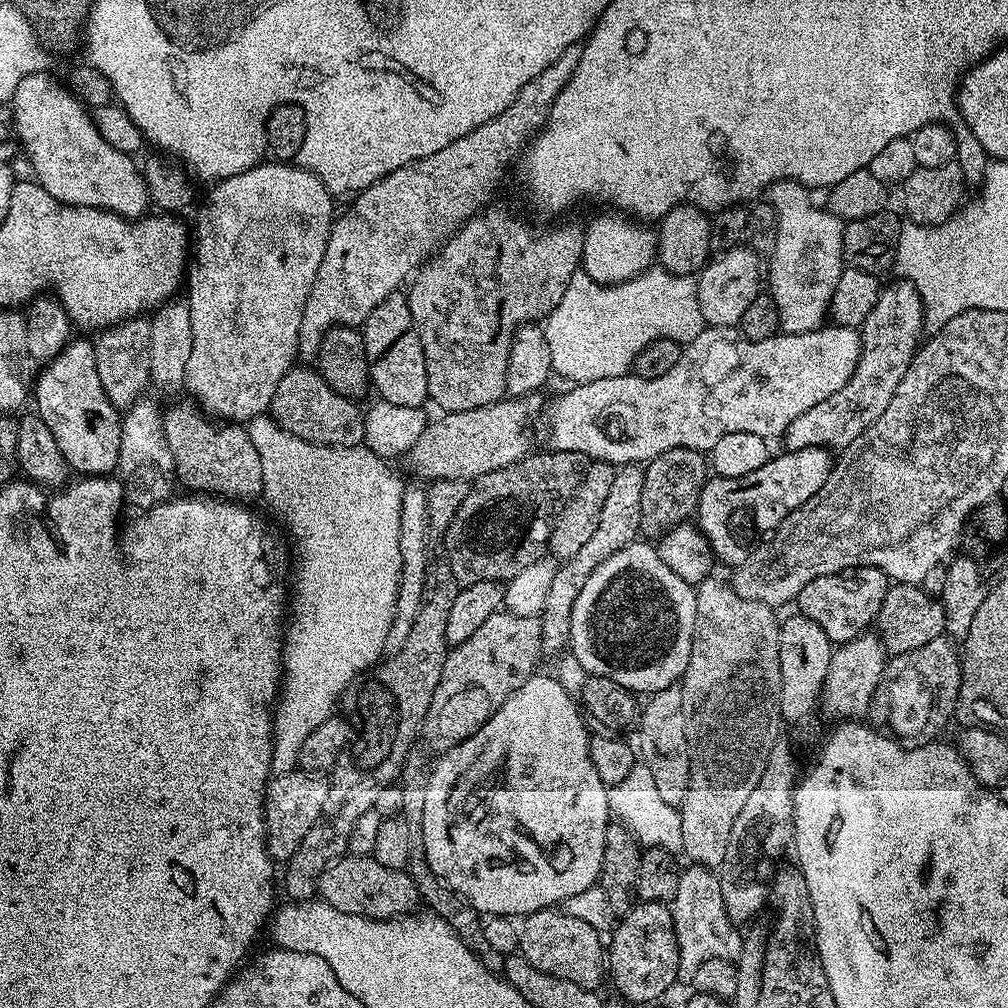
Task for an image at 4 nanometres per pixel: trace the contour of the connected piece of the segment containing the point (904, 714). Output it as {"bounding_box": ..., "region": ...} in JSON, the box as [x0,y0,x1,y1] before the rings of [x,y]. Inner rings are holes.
{"bounding_box":[867,638,960,748],"region":[[[941,638],[934,642],[926,642],[926,646],[918,646],[918,650],[893,655],[887,661],[882,682],[878,682],[878,690],[874,690],[872,695],[867,723],[877,732],[891,736],[905,748],[920,748],[924,744],[933,743],[939,737],[936,735],[947,726],[948,719],[950,722],[956,715],[959,685],[960,652],[951,639]]]}

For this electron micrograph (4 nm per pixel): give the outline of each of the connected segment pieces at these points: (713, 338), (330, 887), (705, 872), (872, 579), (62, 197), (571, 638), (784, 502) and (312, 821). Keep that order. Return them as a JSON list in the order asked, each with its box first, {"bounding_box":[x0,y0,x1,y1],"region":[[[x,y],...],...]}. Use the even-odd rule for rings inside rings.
[{"bounding_box":[547,324,860,466],"region":[[[826,324],[808,332],[777,334],[765,340],[747,340],[741,334],[739,327],[714,328],[708,326],[698,334],[698,338],[694,338],[691,342],[681,347],[678,366],[666,370],[666,374],[662,374],[662,378],[642,378],[641,376],[625,374],[618,378],[598,378],[598,382],[572,384],[569,387],[569,392],[562,393],[548,408],[547,447],[553,452],[577,452],[585,456],[589,461],[601,460],[607,464],[619,466],[622,464],[643,465],[649,460],[658,458],[658,454],[662,454],[671,448],[693,448],[708,454],[711,453],[712,447],[718,442],[718,438],[722,438],[722,434],[746,432],[748,434],[758,434],[765,438],[773,438],[772,436],[780,438],[788,431],[790,422],[794,422],[794,418],[798,418],[800,414],[804,414],[806,410],[810,410],[811,406],[816,406],[823,399],[830,398],[832,394],[837,393],[850,380],[854,370],[857,368],[860,346],[860,334],[857,329],[842,327],[837,324]]]},{"bounding_box":[318,854,418,920],"region":[[[351,854],[341,856],[320,875],[318,896],[325,904],[334,906],[334,910],[342,910],[348,916],[365,916],[367,920],[390,920],[411,913],[417,907],[416,900],[418,904],[416,884],[409,878],[407,871],[382,866],[382,862],[373,860],[371,856]]]},{"bounding_box":[670,864,741,981],"region":[[[692,864],[688,869],[684,868],[678,878],[678,890],[670,907],[678,938],[681,981],[691,981],[692,976],[698,974],[702,962],[710,962],[710,958],[735,961],[739,956],[741,929],[733,924],[726,914],[726,906],[722,902],[720,877],[713,869],[703,868],[700,864]]]},{"bounding_box":[794,566,890,646],"region":[[[862,566],[847,568],[834,574],[822,574],[814,578],[814,582],[806,582],[800,593],[796,595],[794,604],[798,606],[799,615],[810,618],[818,626],[822,626],[822,634],[839,646],[854,638],[865,635],[868,628],[882,610],[882,598],[886,598],[886,590],[890,587],[888,575],[881,568]]]},{"bounding_box":[10,71,150,220],"region":[[[43,71],[22,78],[10,101],[16,119],[15,135],[23,155],[28,155],[35,183],[63,204],[117,212],[125,220],[145,215],[150,199],[143,171],[132,161],[135,159],[129,153],[114,150],[98,134],[92,112],[65,85],[64,89],[48,75]]]},{"bounding_box":[567,542,696,694],"region":[[[633,542],[622,546],[622,550],[610,554],[610,558],[602,561],[590,574],[590,578],[586,578],[586,586],[582,586],[581,592],[578,593],[578,598],[574,600],[574,610],[570,612],[570,634],[568,635],[567,647],[569,649],[572,648],[573,658],[585,668],[585,673],[588,676],[610,678],[610,682],[618,682],[618,686],[628,689],[633,694],[641,694],[640,692],[651,694],[673,687],[683,677],[686,666],[690,662],[694,618],[696,617],[696,588],[683,581],[678,574],[674,574],[673,570],[666,566],[666,562],[662,560],[657,549],[652,544],[650,546],[640,543]]]},{"bounding_box":[694,446,833,566],"region":[[[823,446],[781,453],[781,456],[773,455],[765,464],[758,466],[758,470],[750,470],[740,476],[713,475],[702,486],[694,516],[719,563],[721,560],[731,566],[745,564],[750,558],[751,552],[748,551],[756,535],[759,532],[775,533],[791,512],[822,490],[832,472],[833,453]]]},{"bounding_box":[264,770,329,861],"region":[[[303,770],[282,772],[269,779],[264,789],[264,837],[273,861],[288,861],[294,850],[298,850],[302,838],[310,834],[326,806],[328,786],[329,781],[323,775]]]}]

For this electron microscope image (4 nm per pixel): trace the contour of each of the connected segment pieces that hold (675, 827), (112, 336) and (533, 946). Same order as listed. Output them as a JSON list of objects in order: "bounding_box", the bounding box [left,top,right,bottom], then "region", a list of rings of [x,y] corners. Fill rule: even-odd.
[{"bounding_box":[608,766,682,854],"region":[[[634,766],[622,782],[608,788],[608,806],[611,815],[625,824],[636,838],[636,843],[648,848],[660,848],[671,854],[682,849],[682,822],[677,805],[666,802],[654,782],[654,774],[643,766]]]},{"bounding_box":[95,318,150,410],"region":[[[144,318],[123,320],[112,328],[103,329],[95,337],[96,365],[98,379],[106,398],[110,398],[117,410],[126,410],[145,395],[144,387],[149,387],[150,370],[150,323]]]},{"bounding_box":[518,908,606,989],"region":[[[543,908],[523,917],[518,928],[519,955],[538,970],[574,982],[583,988],[599,989],[606,980],[606,944],[601,933],[581,918],[570,917],[563,910]]]}]

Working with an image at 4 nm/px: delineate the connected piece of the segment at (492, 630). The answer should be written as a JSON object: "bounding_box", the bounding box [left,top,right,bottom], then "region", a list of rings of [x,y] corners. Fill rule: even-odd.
{"bounding_box":[422,610,544,754],"region":[[[507,610],[490,614],[466,642],[455,645],[444,659],[442,678],[438,678],[438,686],[434,690],[434,698],[430,702],[430,710],[426,710],[422,725],[422,740],[425,740],[436,754],[443,754],[454,746],[470,738],[485,722],[496,713],[525,682],[537,671],[536,663],[542,657],[544,639],[542,626],[537,617],[522,617]]]}

